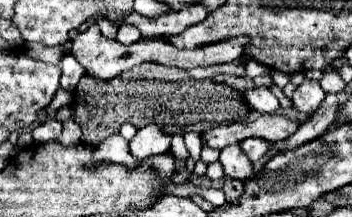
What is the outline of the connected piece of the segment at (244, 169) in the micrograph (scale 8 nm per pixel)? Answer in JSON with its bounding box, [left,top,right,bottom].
[220,144,254,182]

